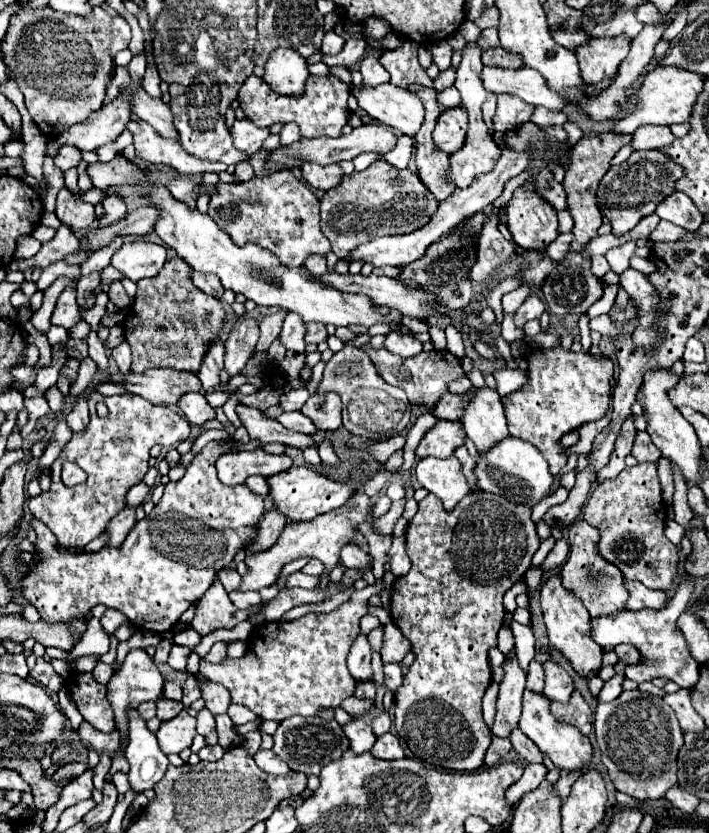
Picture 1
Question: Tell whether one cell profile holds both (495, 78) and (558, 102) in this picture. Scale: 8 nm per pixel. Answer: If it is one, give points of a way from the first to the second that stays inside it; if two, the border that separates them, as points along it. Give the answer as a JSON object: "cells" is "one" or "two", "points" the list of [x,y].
{"cells":"one","points":[[527,88]]}

